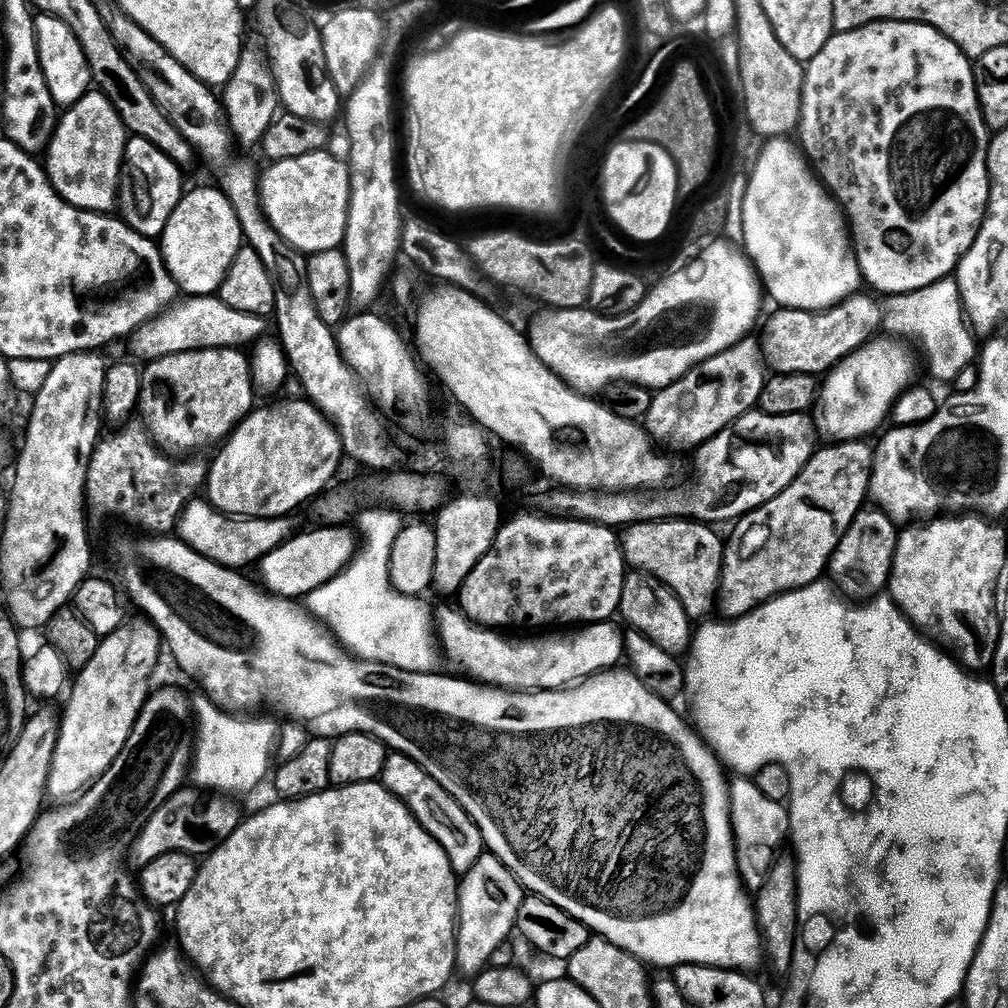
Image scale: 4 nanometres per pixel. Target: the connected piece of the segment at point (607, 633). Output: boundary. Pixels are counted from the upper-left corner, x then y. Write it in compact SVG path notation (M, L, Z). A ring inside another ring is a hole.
M455 607L444 608L438 612L438 636L443 651L450 659L461 664L475 681L481 685L509 690L555 690L575 686L590 676L595 676L601 670L612 670L616 664L625 659L624 638L621 629L615 628L615 623L590 624L581 627L572 636L572 640L524 640L521 644L511 644L503 640L501 633L487 630L472 624L463 612Z

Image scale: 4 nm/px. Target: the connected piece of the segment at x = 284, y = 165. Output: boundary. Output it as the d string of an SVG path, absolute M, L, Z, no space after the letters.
M331 151L311 152L310 154L302 154L302 158L286 158L285 160L277 160L269 163L268 169L263 169L260 178L260 200L264 204L264 212L268 215L268 221L272 223L274 228L282 234L282 238L286 238L286 242L290 242L290 246L294 246L299 252L311 254L314 252L325 252L326 250L334 250L340 248L344 242L346 234L346 226L348 225L348 207L350 206L350 194L352 193L352 173L349 165L344 164L336 156L331 156Z

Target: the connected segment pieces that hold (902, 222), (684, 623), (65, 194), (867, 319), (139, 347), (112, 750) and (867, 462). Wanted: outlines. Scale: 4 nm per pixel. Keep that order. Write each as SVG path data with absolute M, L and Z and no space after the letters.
M883 20L877 24L867 24L853 32L836 32L826 42L826 46L822 50L822 54L818 54L814 59L807 61L804 70L804 88L802 89L802 98L800 99L800 127L798 129L799 147L802 149L803 155L809 164L812 165L815 173L820 178L820 183L832 193L833 198L844 209L844 215L850 225L850 235L854 245L856 261L860 267L860 274L865 285L868 284L872 288L877 288L885 297L892 295L905 295L908 292L920 291L928 288L935 283L949 277L956 268L959 267L960 261L963 259L965 252L971 248L976 236L980 230L980 225L986 215L988 201L992 199L992 182L988 175L988 146L990 143L990 129L988 123L984 120L984 110L980 106L980 96L976 92L976 74L974 71L973 61L964 51L954 42L950 42L950 38L946 38L934 26L929 24L915 24L914 22L902 22L901 20Z
M632 570L625 575L619 615L624 616L631 631L646 634L646 638L650 638L654 646L662 646L666 654L677 658L683 657L683 652L685 655L689 651L694 639L694 624L686 614L682 602L661 580L643 572Z
M98 90L88 93L59 117L56 134L48 144L46 171L60 199L83 212L108 214L117 207L116 195L122 192L124 151L130 133L118 110Z
M857 294L826 312L777 311L762 339L762 356L767 367L782 376L808 375L816 378L831 372L840 361L864 347L881 331L884 323L881 305L864 295Z
M219 295L188 296L185 301L185 304L173 303L131 334L132 352L138 359L151 362L174 354L197 352L207 348L240 350L245 347L243 344L251 345L261 335L261 317L242 314L242 310L226 306L226 302L222 302Z
M139 618L121 623L120 627L113 632L107 633L101 639L94 658L86 667L79 669L76 685L68 696L68 705L62 708L62 719L60 721L60 737L54 750L52 769L48 779L49 797L54 796L58 802L65 801L77 795L82 789L91 785L97 777L101 776L106 769L118 758L122 746L132 733L132 727L140 712L144 709L150 695L148 679L156 672L156 663L160 660L160 648L162 652L162 637L156 625L147 618Z
M836 442L833 443L833 448L821 447L819 451L813 455L810 463L806 465L800 472L800 477L790 486L786 486L786 490L782 490L782 494L778 494L778 498L774 498L770 502L766 502L755 512L748 513L747 516L741 516L738 521L736 533L732 536L732 541L727 541L724 549L724 572L720 576L720 591L718 593L718 612L720 612L725 621L731 622L740 619L741 616L748 616L762 604L768 603L770 600L775 600L778 596L783 596L786 592L797 592L799 588L805 588L811 584L817 583L821 579L820 576L825 575L826 569L829 567L832 559L832 553L836 547L840 545L840 540L848 533L848 527L851 526L857 514L865 507L864 496L869 495L870 481L872 478L872 466L874 463L874 448L873 445L868 445L868 442Z

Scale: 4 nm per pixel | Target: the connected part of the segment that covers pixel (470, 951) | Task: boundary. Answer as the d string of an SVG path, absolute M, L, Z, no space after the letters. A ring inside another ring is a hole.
M485 854L470 871L463 873L458 884L458 931L456 933L456 966L469 978L475 978L493 963L492 955L518 928L522 902L526 895L523 884L496 856Z

